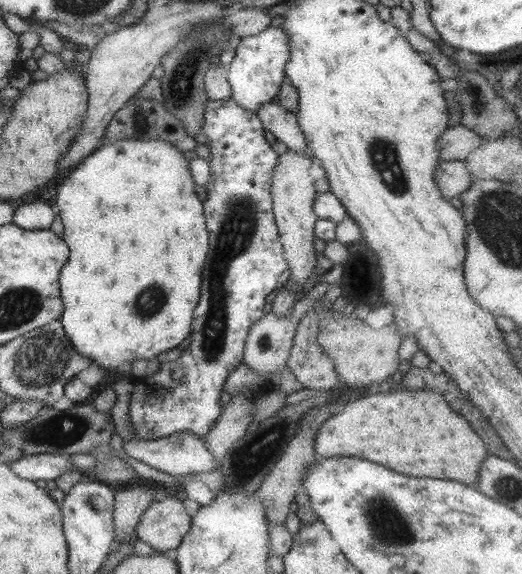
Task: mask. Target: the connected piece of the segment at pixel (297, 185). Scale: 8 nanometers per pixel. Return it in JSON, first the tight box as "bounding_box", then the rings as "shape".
{"bounding_box":[270,150,318,283],"shape":[[[292,150],[285,151],[278,156],[271,173],[270,197],[272,198],[272,213],[278,235],[283,245],[284,257],[287,261],[291,280],[304,283],[313,274],[316,264],[313,250],[313,228],[318,220],[313,210],[316,190],[314,180],[309,175],[311,160],[309,157]]]}

